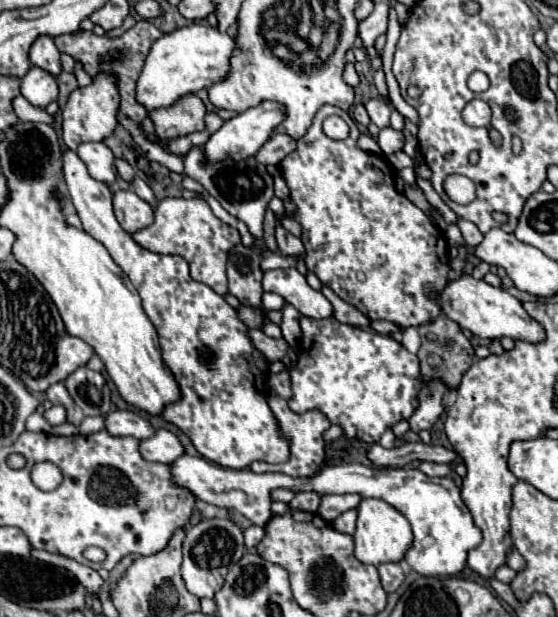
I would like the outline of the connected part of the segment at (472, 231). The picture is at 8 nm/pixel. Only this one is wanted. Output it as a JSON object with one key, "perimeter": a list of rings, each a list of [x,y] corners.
{"perimeter":[[[459,220],[459,230],[461,230],[461,234],[463,234],[463,238],[465,238],[465,242],[471,246],[471,248],[475,248],[481,240],[483,240],[483,234],[479,232],[479,228],[473,224],[473,222],[467,222],[467,220]]]}

